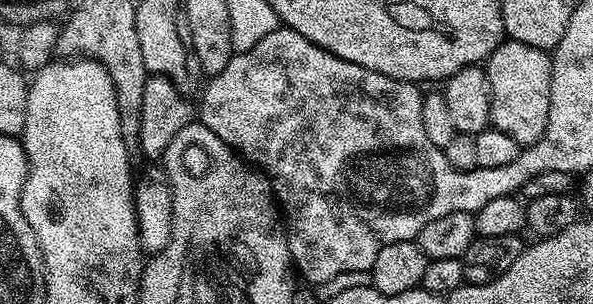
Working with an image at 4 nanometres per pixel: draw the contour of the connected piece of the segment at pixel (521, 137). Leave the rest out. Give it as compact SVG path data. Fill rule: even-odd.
M506 38L484 61L483 67L491 82L492 127L503 134L511 134L511 138L522 146L539 142L547 130L551 110L552 55L544 48L527 46L527 42Z

